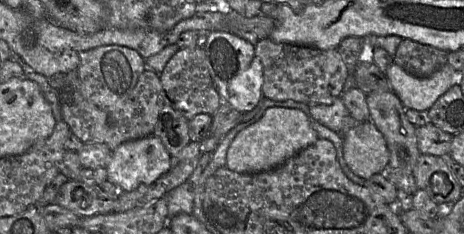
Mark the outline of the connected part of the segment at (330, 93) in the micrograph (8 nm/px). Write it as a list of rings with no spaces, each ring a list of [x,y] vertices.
[[[269,37],[254,46],[263,68],[262,96],[274,101],[293,100],[308,106],[332,104],[344,92],[349,76],[337,49],[321,50],[311,46],[277,43]]]

